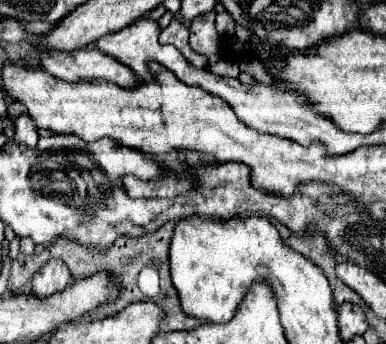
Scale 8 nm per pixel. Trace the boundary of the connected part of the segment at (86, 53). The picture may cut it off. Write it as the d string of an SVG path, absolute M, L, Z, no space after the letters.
M87 45L71 53L65 51L43 53L41 67L65 81L87 81L93 77L101 77L119 83L119 87L133 87L137 81L137 77L131 73L129 67L109 59L109 55L105 57L93 45Z

